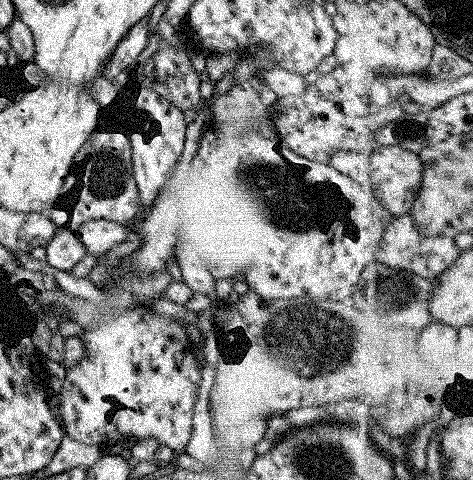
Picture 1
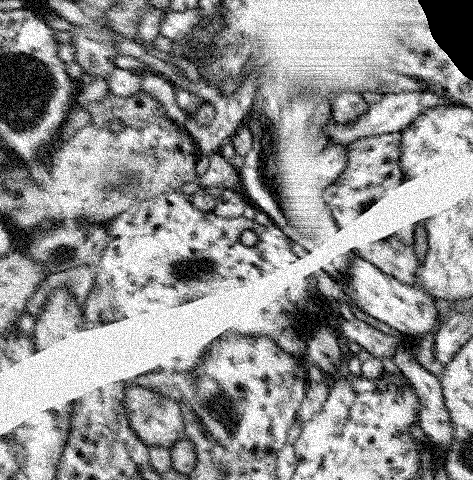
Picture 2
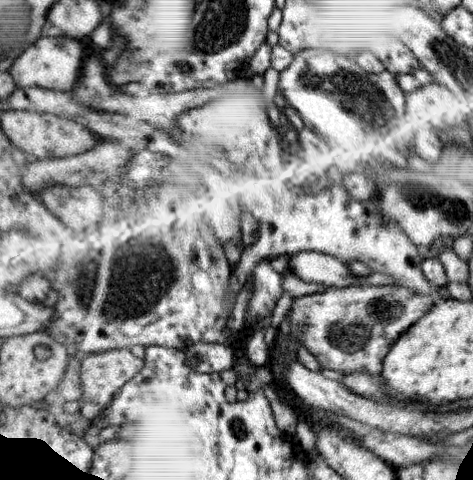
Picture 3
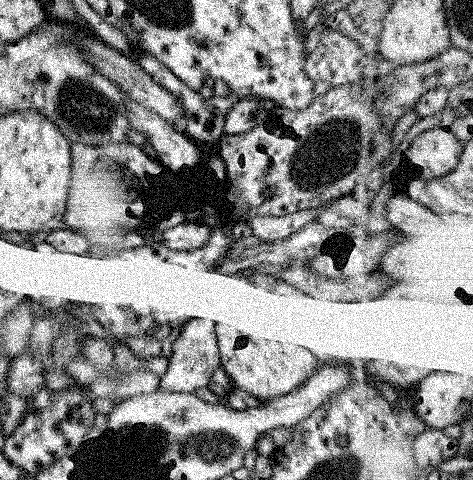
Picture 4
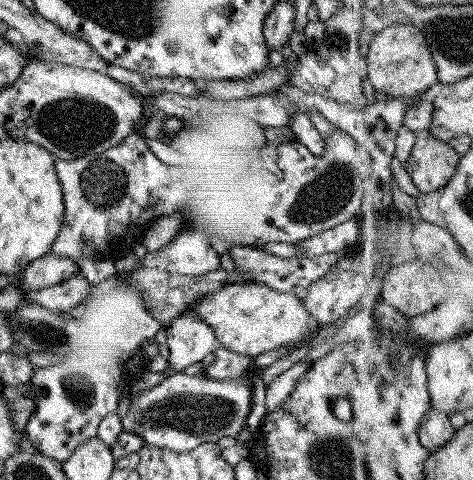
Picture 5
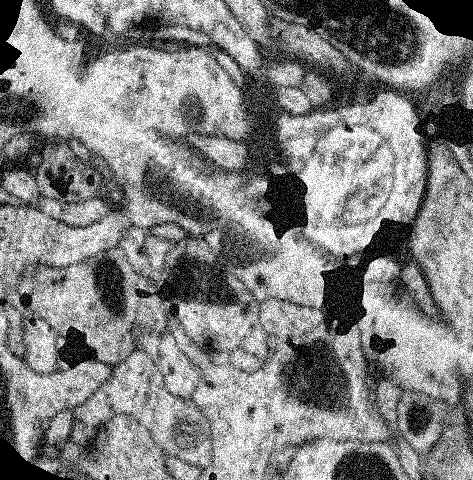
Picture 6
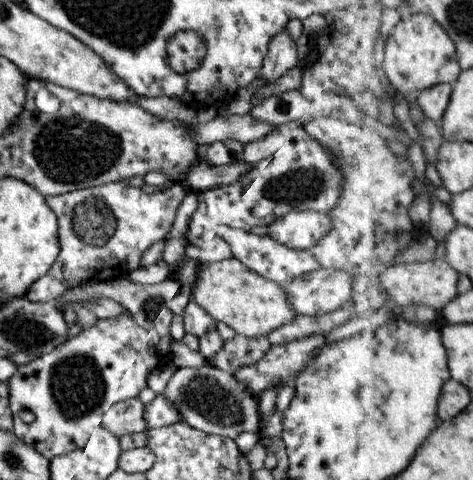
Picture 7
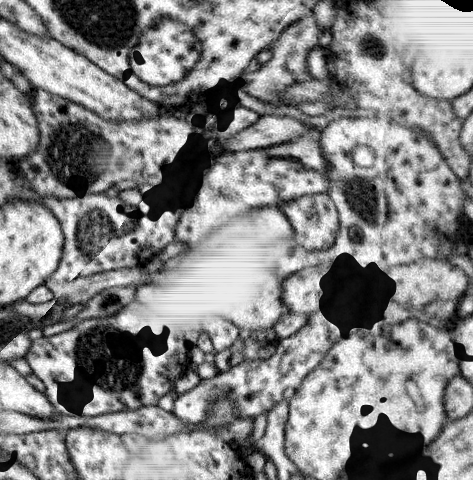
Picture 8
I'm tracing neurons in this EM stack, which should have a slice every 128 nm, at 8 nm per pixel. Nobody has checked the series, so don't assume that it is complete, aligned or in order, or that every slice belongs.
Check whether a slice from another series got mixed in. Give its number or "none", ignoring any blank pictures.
6

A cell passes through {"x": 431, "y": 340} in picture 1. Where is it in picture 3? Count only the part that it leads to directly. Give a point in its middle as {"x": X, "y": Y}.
{"x": 50, "y": 62}

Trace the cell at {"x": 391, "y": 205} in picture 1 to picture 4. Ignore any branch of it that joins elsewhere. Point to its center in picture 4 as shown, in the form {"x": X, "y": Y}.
{"x": 435, "y": 154}

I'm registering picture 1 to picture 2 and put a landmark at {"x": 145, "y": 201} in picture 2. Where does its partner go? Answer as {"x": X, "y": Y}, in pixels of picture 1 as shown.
{"x": 299, "y": 305}

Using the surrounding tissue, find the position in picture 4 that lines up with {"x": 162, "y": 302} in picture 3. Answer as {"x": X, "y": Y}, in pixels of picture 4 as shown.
{"x": 307, "y": 137}

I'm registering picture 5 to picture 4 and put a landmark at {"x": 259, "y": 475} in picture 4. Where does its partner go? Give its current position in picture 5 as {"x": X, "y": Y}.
{"x": 243, "y": 437}

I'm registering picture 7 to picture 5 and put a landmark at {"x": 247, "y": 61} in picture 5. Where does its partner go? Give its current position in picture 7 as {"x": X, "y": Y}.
{"x": 248, "y": 75}

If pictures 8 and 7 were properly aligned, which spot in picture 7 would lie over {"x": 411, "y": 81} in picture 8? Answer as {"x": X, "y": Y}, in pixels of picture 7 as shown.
{"x": 390, "y": 74}

